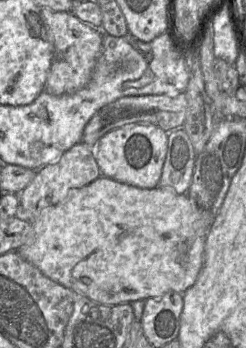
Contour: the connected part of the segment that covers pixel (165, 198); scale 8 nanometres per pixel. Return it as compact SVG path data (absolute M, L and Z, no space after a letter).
M100 176L87 186L72 191L62 203L43 209L36 218L30 220L33 226L31 241L21 246L17 252L46 277L100 304L119 305L137 300L146 301L149 298L160 297L168 292L184 293L196 282L203 266L206 238L214 219L208 211L198 207L187 194L178 194L173 188L158 186L153 189L142 189Z

